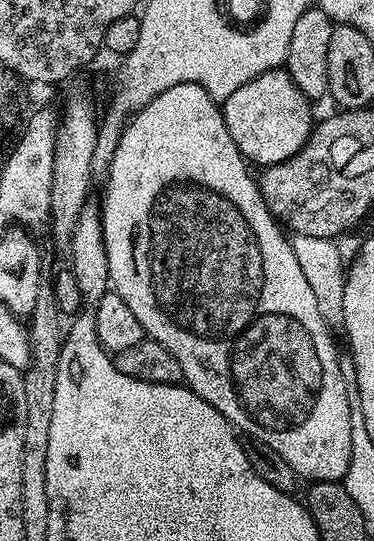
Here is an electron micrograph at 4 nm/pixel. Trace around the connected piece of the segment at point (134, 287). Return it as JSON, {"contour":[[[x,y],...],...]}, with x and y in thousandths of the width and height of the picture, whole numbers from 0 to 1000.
{"contour":[[[463,157],[463,165],[441,165],[441,172],[409,179],[398,194],[358,207],[318,248],[318,266],[281,325],[286,348],[275,353],[275,375],[270,373],[291,523],[318,543],[324,556],[345,564],[345,571],[366,584],[366,593],[377,593],[385,621],[417,627],[422,634],[441,638],[441,645],[452,645],[452,652],[463,652],[463,660],[473,660],[497,713],[559,741],[559,749],[570,749],[570,756],[580,756],[580,763],[602,769],[618,787],[652,806],[693,806],[730,832],[751,837],[751,845],[762,845],[762,854],[773,858],[773,867],[783,867],[802,887],[890,893],[914,887],[939,850],[936,749],[906,680],[912,656],[906,649],[896,651],[888,614],[858,586],[858,571],[848,571],[837,534],[826,534],[826,519],[816,519],[816,505],[805,505],[805,490],[794,490],[794,475],[783,475],[778,444],[709,379],[684,325],[671,325],[668,312],[674,314],[663,296],[634,275],[623,253],[612,253],[588,192],[559,170],[537,165],[537,157]]]}

